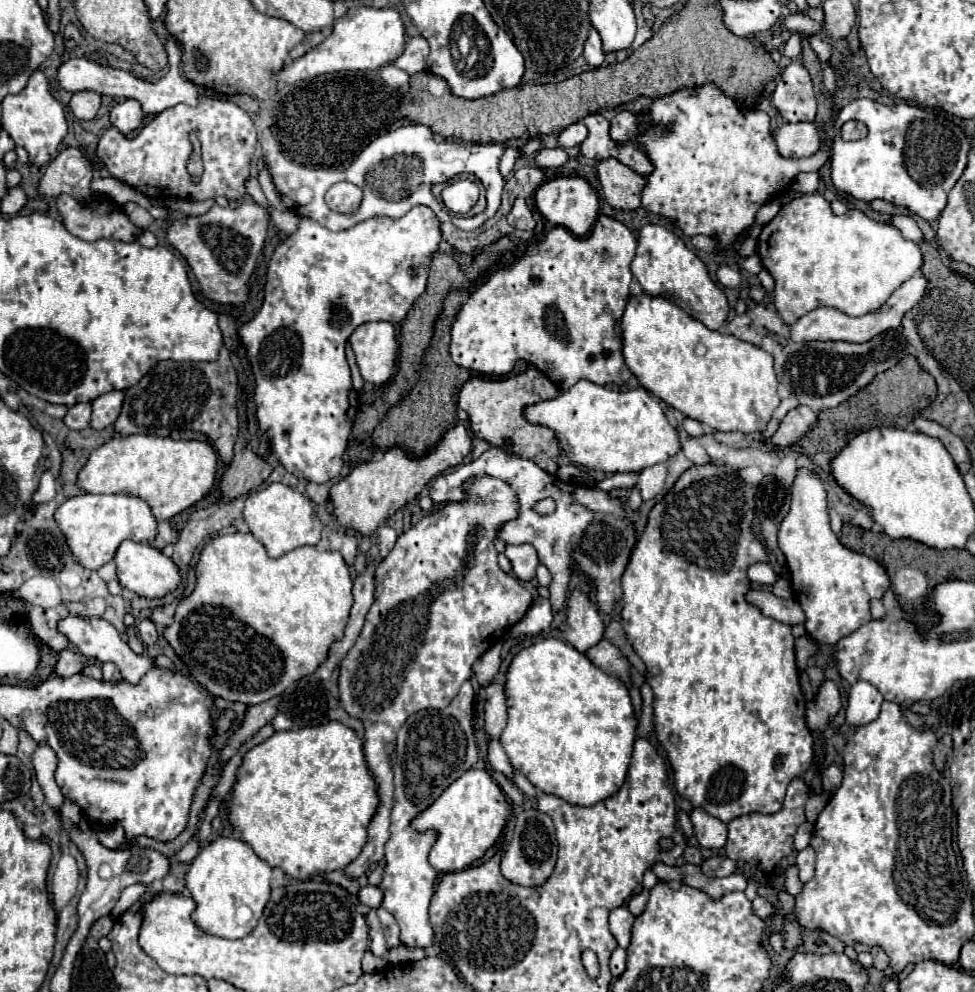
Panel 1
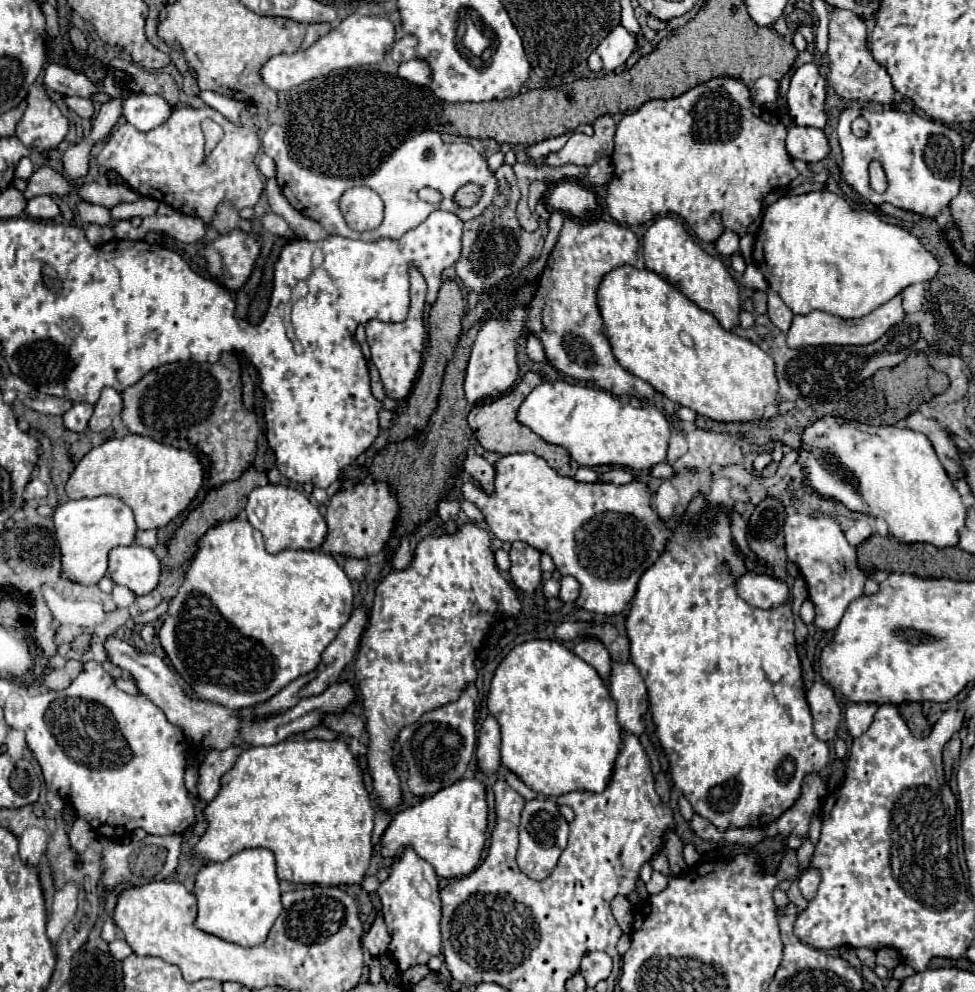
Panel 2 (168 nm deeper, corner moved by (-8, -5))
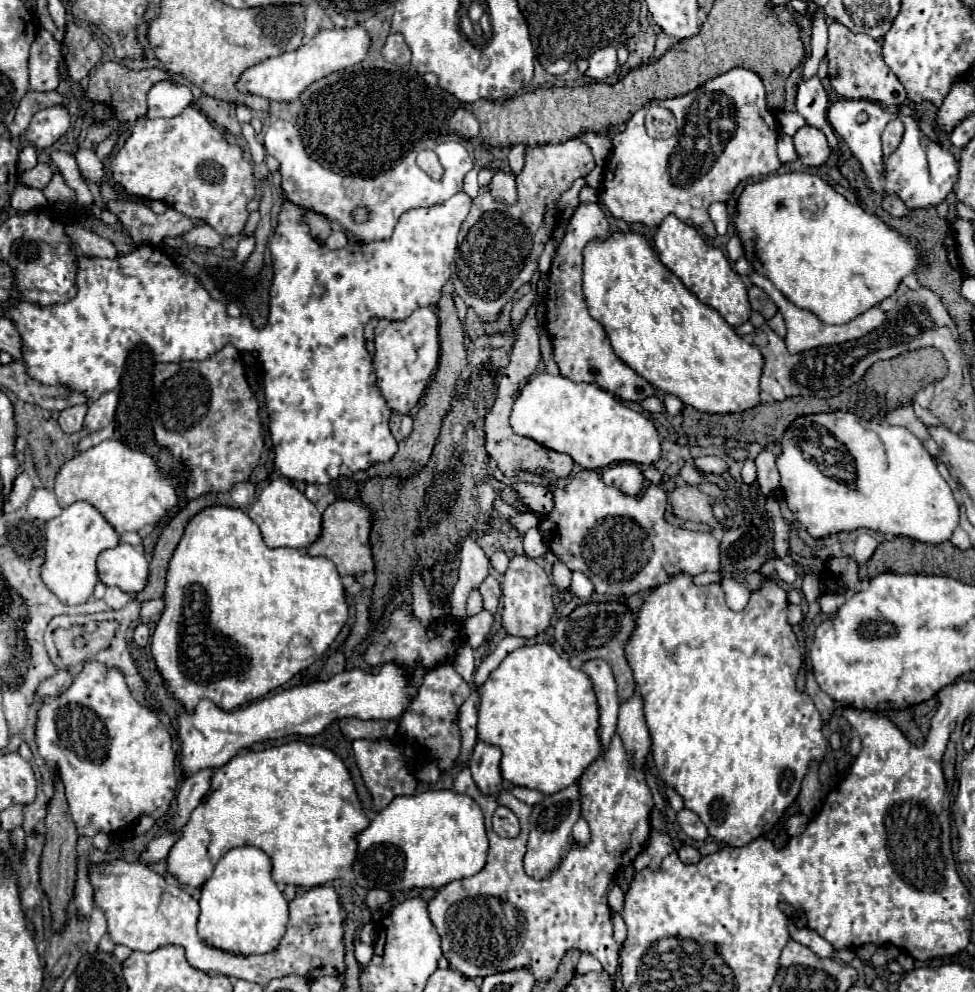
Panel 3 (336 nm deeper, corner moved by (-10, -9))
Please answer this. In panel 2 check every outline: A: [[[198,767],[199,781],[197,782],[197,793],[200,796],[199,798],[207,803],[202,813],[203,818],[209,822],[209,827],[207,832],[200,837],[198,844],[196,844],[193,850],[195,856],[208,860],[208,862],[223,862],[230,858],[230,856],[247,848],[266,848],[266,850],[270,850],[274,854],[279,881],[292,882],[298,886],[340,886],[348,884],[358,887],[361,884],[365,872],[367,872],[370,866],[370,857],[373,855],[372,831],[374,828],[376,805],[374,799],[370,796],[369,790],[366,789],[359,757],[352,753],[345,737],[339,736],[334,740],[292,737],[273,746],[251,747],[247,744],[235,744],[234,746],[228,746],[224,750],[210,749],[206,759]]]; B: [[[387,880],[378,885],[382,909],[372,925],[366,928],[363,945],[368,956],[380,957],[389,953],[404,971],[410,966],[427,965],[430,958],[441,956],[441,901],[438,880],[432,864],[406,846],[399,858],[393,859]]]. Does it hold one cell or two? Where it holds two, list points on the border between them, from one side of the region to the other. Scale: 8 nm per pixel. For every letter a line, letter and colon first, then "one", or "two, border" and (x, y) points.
A: two, border (249, 746), (237, 756), (235, 764), (220, 779), (217, 794), (207, 803)
B: two, border (379, 912), (382, 914), (390, 934), (387, 948), (389, 952)

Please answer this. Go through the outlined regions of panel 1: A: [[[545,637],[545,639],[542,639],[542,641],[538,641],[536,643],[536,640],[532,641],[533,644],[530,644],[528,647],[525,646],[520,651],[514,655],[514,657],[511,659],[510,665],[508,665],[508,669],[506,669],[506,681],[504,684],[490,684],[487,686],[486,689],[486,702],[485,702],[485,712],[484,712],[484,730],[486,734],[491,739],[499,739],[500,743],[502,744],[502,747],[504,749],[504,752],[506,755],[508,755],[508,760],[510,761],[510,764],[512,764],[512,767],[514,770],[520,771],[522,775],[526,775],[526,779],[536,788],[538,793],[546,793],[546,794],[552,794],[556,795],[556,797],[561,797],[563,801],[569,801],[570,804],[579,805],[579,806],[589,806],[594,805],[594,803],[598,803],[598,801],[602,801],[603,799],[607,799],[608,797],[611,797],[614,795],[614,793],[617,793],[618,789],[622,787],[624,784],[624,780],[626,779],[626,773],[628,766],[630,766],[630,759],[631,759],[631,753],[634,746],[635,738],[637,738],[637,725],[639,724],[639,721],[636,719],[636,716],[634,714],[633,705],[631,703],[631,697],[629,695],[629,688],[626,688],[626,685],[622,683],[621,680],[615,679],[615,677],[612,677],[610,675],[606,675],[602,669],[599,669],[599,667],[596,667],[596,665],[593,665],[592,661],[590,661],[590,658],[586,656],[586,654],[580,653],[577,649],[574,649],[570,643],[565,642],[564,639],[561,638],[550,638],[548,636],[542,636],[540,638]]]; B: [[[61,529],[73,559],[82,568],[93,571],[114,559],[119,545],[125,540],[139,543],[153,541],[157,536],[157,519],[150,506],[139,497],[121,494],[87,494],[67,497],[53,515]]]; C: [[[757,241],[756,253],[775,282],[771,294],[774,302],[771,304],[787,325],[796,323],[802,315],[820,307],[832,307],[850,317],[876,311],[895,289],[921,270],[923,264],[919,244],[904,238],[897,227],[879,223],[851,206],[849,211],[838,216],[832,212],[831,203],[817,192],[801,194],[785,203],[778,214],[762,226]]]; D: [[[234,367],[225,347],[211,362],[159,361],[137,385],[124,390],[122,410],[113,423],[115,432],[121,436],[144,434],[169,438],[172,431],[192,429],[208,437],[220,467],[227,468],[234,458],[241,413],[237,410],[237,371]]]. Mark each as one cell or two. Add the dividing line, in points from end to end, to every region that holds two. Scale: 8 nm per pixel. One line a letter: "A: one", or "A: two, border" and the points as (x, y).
A: two, border (504, 684), (503, 690), (507, 717), (506, 724), (501, 730), (499, 738)
B: one
C: one
D: one

